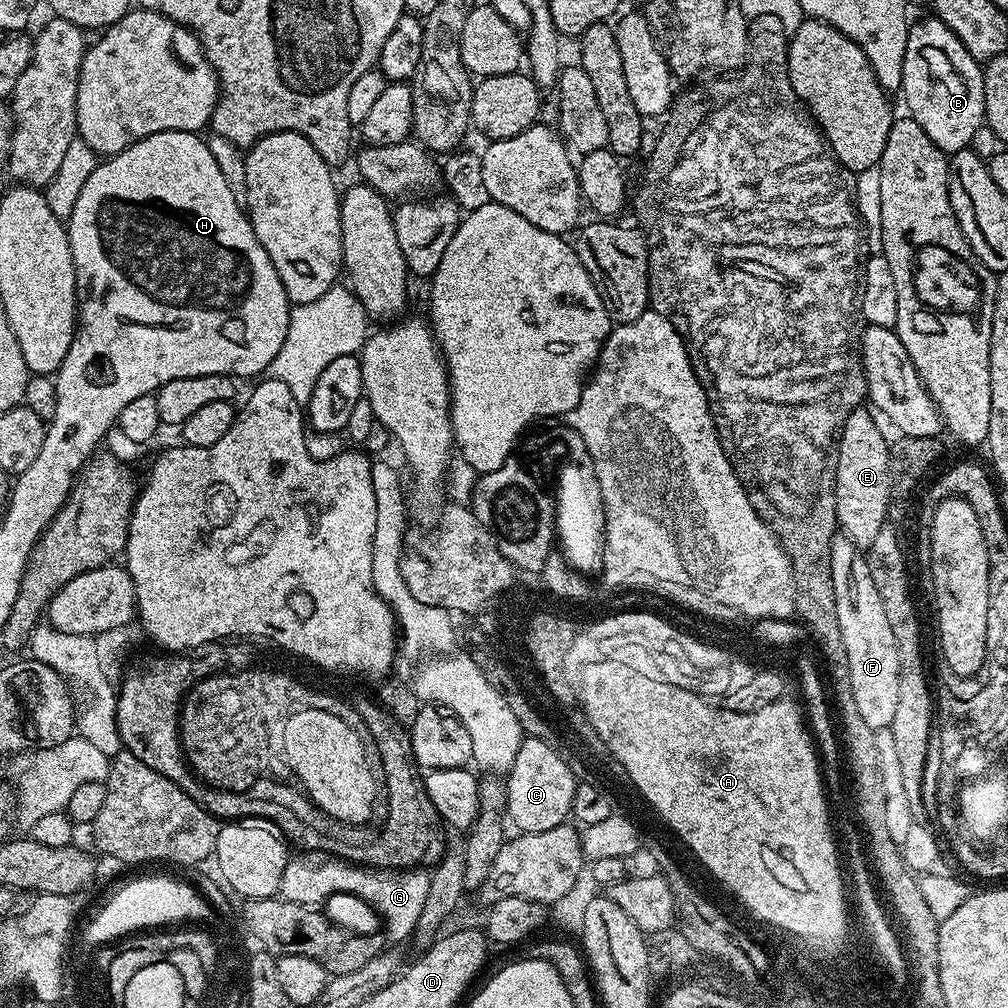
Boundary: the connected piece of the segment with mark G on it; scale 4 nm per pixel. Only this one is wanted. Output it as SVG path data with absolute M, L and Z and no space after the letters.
M301 851L299 854L296 855L293 855L291 859L289 859L288 865L286 865L282 870L282 882L280 883L279 895L283 897L283 899L289 900L289 902L296 904L302 904L307 906L320 906L323 905L325 901L328 900L334 894L357 895L358 898L363 900L363 902L368 903L369 906L372 907L373 910L375 910L377 914L380 916L382 921L383 931L386 933L387 939L389 941L394 942L394 940L404 940L407 938L407 936L409 939L409 937L411 937L413 933L415 933L416 927L418 926L418 918L422 918L422 906L426 906L426 890L430 890L430 875L427 871L424 872L424 870L393 870L391 868L370 868L370 867L361 866L359 863L356 862L349 862L346 860L335 859L329 856L325 852Z

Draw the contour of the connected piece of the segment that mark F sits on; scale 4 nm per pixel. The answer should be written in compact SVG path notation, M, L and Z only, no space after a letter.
M837 534L832 537L830 570L834 578L834 602L838 614L838 626L842 626L842 642L846 646L846 658L850 666L850 686L854 694L854 706L858 706L858 711L868 726L875 730L891 729L894 713L898 707L900 681L898 646L894 642L894 630L890 630L890 622L886 622L886 610L882 606L882 598L878 598L874 578L870 578L870 566L865 553L857 548L849 536Z

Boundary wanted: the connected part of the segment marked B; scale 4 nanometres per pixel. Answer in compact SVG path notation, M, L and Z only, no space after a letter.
M929 18L911 25L906 38L906 58L902 62L902 82L900 83L904 100L908 103L907 115L930 134L930 142L938 146L945 154L951 154L971 145L974 134L985 127L984 122L984 70L981 61L975 60L966 50L966 46L946 26L946 22Z

